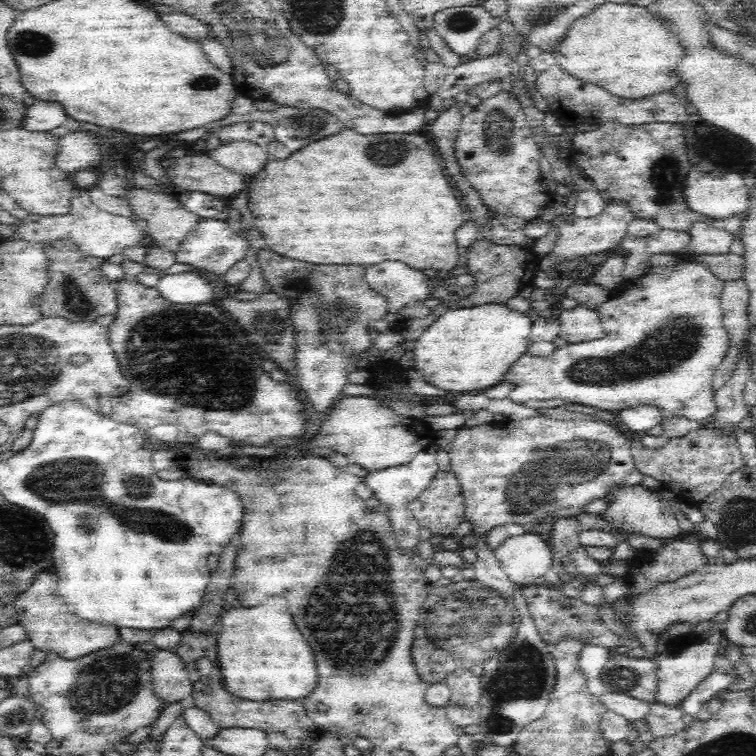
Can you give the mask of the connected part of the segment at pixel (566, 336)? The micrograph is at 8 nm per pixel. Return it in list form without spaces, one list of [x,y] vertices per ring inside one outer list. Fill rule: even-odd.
[[[578,305],[563,309],[558,317],[559,337],[568,343],[581,343],[602,338],[605,335],[597,311]]]

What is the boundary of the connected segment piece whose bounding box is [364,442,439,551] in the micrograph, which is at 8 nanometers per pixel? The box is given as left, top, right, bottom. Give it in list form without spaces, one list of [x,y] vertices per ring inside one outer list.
[[[434,442],[427,450],[421,451],[411,462],[402,464],[402,466],[392,466],[386,470],[368,473],[364,477],[364,483],[372,490],[372,495],[380,501],[380,510],[388,513],[391,530],[394,533],[396,541],[406,550],[416,549],[420,543],[419,530],[421,527],[411,514],[409,504],[422,494],[424,488],[432,482],[434,474],[439,472],[436,464],[436,454],[439,446]]]

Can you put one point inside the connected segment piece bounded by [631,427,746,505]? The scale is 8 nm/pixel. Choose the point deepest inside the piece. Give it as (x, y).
(701, 461)

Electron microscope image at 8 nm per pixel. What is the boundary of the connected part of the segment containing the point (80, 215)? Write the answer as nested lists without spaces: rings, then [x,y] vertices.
[[[75,189],[72,192],[71,209],[68,214],[39,217],[28,215],[18,224],[14,224],[14,230],[16,233],[20,233],[20,237],[24,241],[40,243],[41,245],[70,239],[76,243],[80,252],[86,257],[101,259],[110,258],[114,254],[128,250],[128,248],[134,248],[142,242],[145,233],[140,232],[130,217],[114,215],[104,211],[104,209],[100,210],[90,200],[89,190]]]

